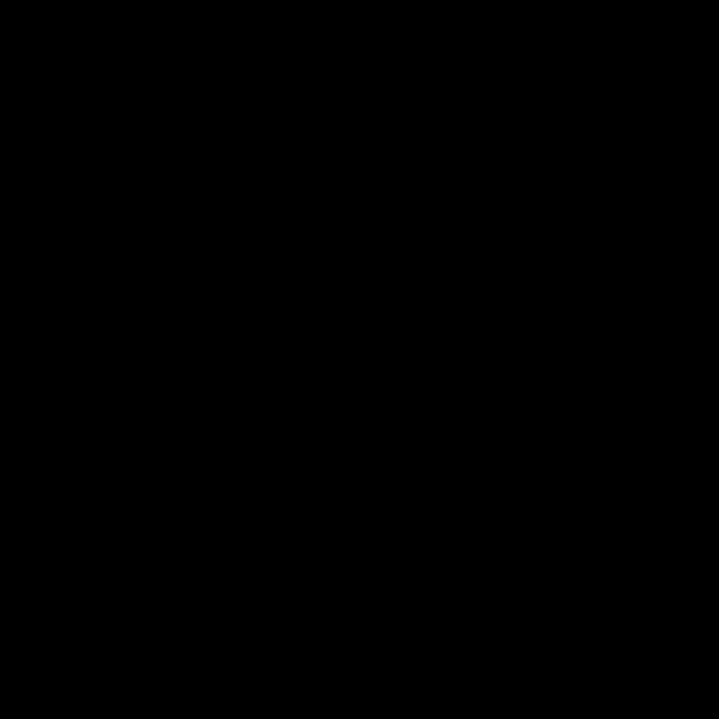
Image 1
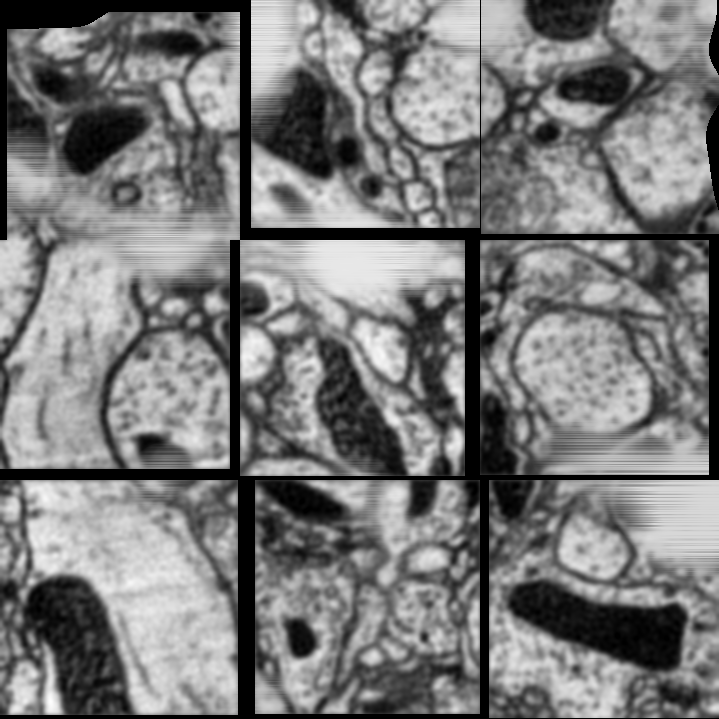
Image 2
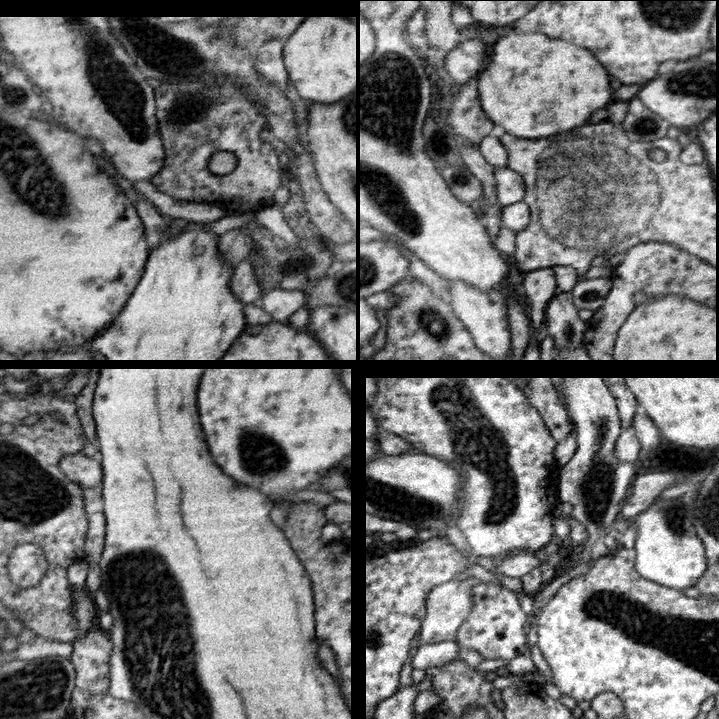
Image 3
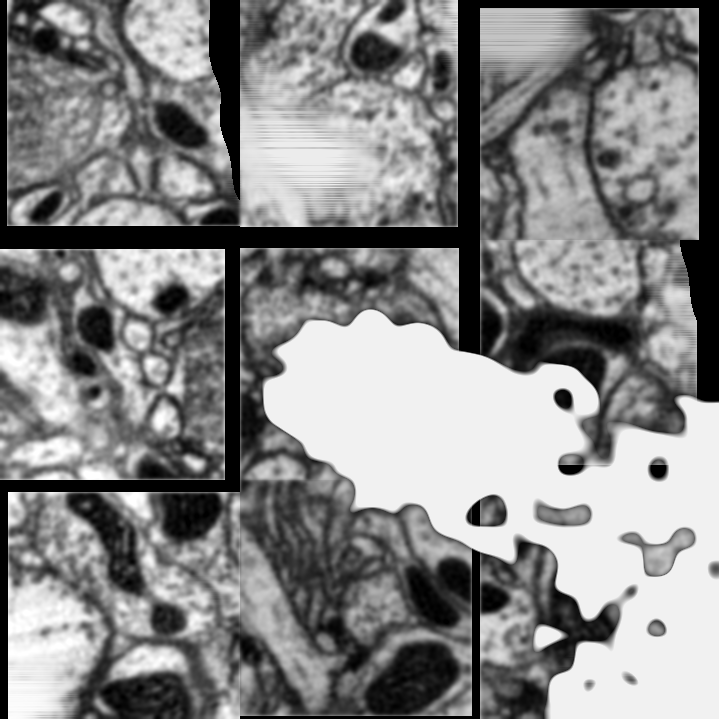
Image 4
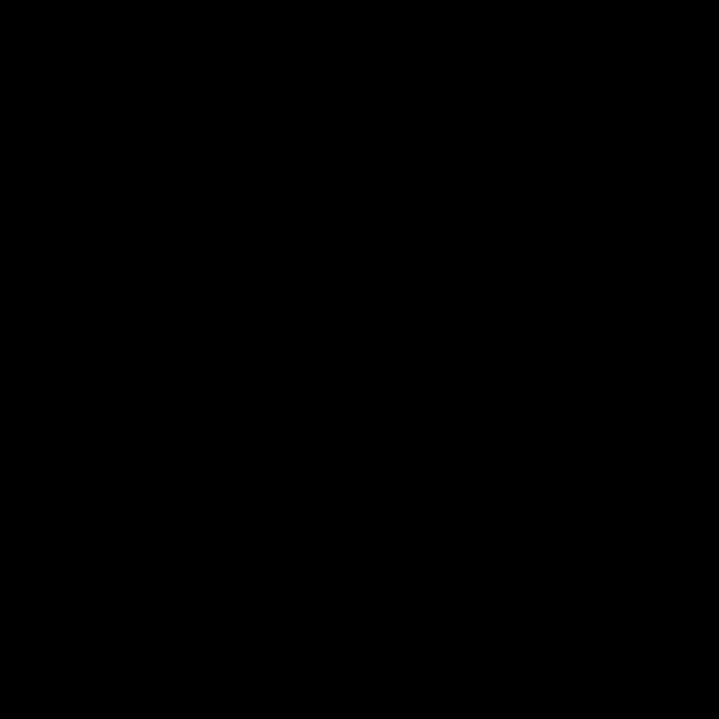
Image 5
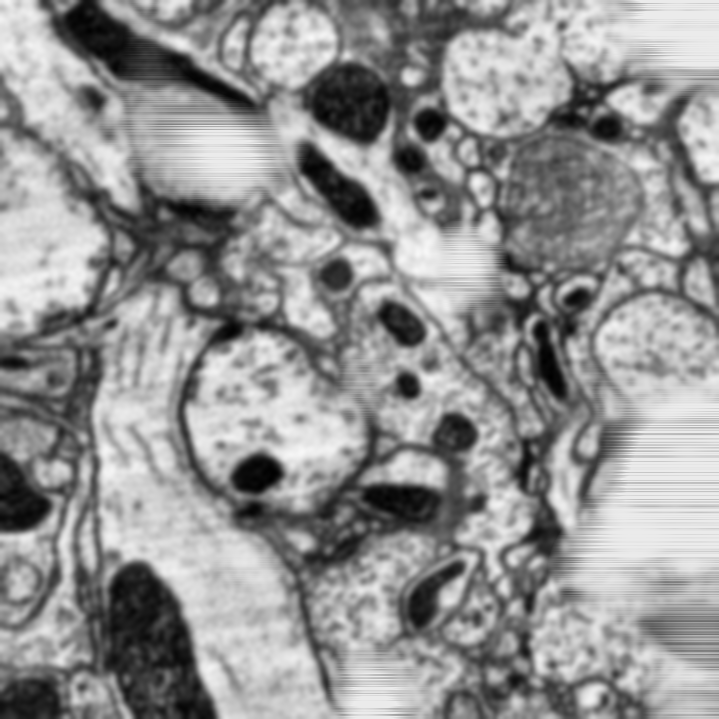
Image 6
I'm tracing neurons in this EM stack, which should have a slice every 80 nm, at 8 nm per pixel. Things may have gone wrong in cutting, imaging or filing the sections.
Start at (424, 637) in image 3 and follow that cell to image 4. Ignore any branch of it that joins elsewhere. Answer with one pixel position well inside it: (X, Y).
(388, 34)

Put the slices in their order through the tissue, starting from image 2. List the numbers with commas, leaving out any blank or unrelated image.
2, 3, 6, 4

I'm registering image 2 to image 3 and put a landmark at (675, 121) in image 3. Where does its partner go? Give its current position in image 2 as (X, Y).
(573, 125)

